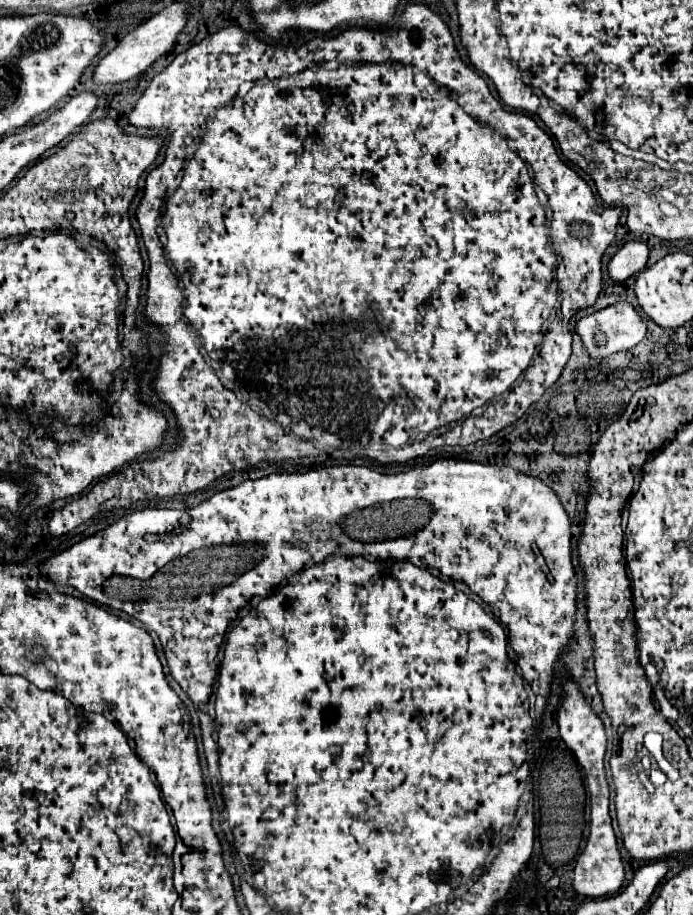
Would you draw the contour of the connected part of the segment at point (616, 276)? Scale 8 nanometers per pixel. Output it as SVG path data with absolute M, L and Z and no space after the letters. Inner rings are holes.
M628 241L618 249L618 253L612 257L608 271L614 281L626 281L628 277L640 273L646 267L648 261L648 245L646 241Z

